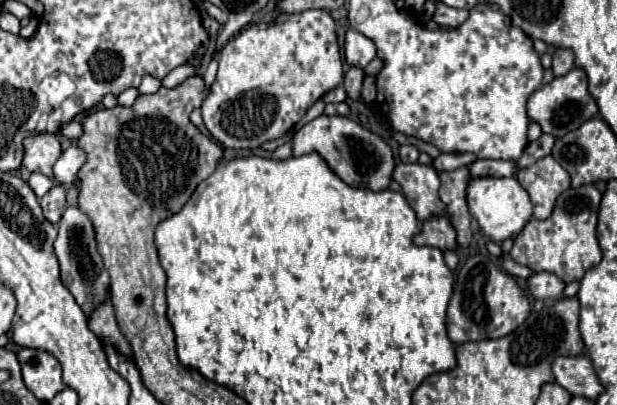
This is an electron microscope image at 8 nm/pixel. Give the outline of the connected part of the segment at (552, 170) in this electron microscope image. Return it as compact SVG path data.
M552 155L538 159L532 167L520 169L516 179L530 195L536 219L548 219L558 195L570 187L570 175L566 175L566 169Z

